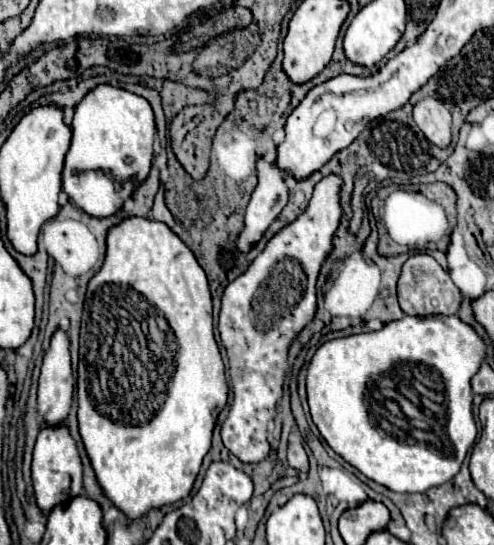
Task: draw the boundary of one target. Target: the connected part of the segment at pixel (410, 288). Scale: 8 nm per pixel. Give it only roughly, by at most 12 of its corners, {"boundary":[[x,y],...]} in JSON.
{"boundary":[[427,253],[405,261],[397,283],[407,315],[453,315],[461,291]]}

